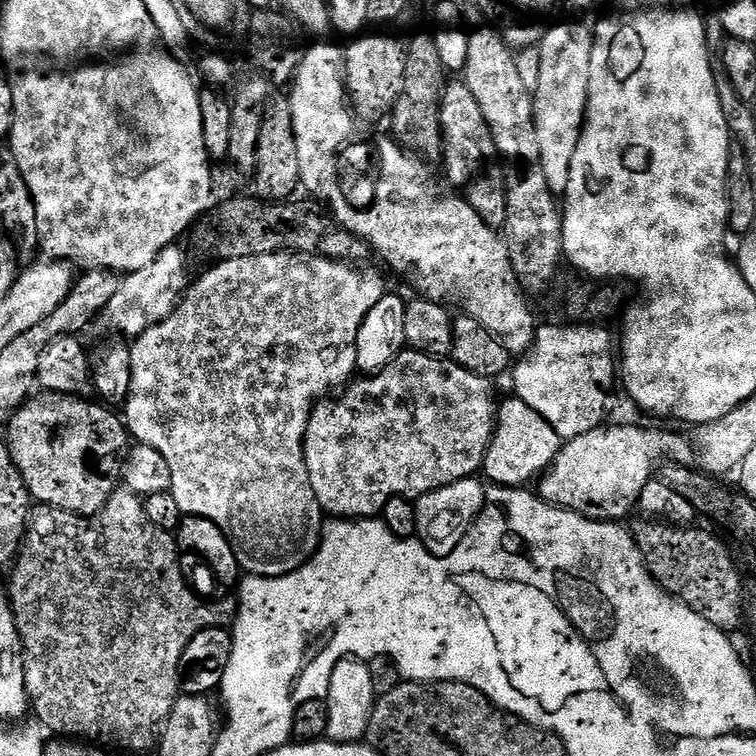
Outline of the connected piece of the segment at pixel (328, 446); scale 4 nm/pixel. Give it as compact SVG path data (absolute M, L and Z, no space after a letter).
M405 350L399 352L380 372L353 379L335 398L325 398L319 401L313 407L308 419L308 429L304 435L304 461L310 478L310 486L318 498L321 509L332 518L343 518L345 520L372 518L383 513L386 502L390 502L390 498L395 496L402 496L406 500L415 501L417 498L430 494L442 486L450 486L459 480L475 477L484 467L484 456L488 452L488 444L492 441L492 432L496 428L498 395L496 396L495 390L492 389L492 384L493 381L489 377L474 374L470 370L458 366L455 360L451 358L441 358Z

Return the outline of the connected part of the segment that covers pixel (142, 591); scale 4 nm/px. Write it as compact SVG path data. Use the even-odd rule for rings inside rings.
M123 486L116 489L106 502L106 506L93 516L75 516L61 508L45 508L36 506L28 517L28 528L24 531L24 543L20 546L20 554L11 569L12 581L6 585L12 613L18 626L20 645L24 648L24 669L26 670L26 690L31 711L41 720L49 733L60 738L71 738L77 742L87 742L101 749L121 748L124 752L144 752L147 748L155 749L162 729L168 723L168 715L182 692L180 659L194 634L207 628L228 628L235 621L237 601L203 600L188 589L184 581L184 572L180 569L181 553L178 541L171 532L154 526L150 518L146 518L146 510L141 497L134 495Z

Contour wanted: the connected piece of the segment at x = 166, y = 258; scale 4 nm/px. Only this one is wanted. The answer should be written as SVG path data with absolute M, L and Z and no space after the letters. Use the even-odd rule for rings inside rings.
M176 244L167 247L149 265L121 279L118 293L114 294L98 318L104 329L124 334L128 336L126 338L135 338L173 313L192 282L186 256L179 248Z

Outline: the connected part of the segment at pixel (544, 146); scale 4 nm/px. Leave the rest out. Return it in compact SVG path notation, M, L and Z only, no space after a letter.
M553 23L538 45L540 77L534 89L535 118L542 174L546 174L546 186L553 194L562 194L570 182L570 162L574 162L574 150L578 150L580 130L584 126L584 114L588 111L588 87L590 86L590 54L594 32L580 24Z

